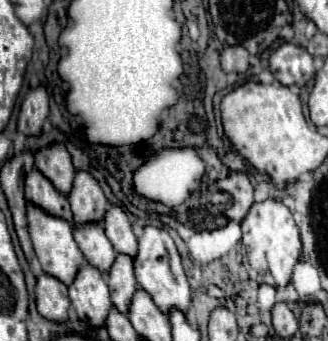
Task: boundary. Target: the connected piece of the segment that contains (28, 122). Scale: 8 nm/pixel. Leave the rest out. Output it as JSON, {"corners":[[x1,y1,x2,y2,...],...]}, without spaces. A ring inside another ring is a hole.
{"corners":[[43,87,31,89,23,103,21,103,21,111,19,111,19,121,17,121,17,129,25,135,37,137,41,135,41,127,45,123,49,115,49,97,47,91]]}

